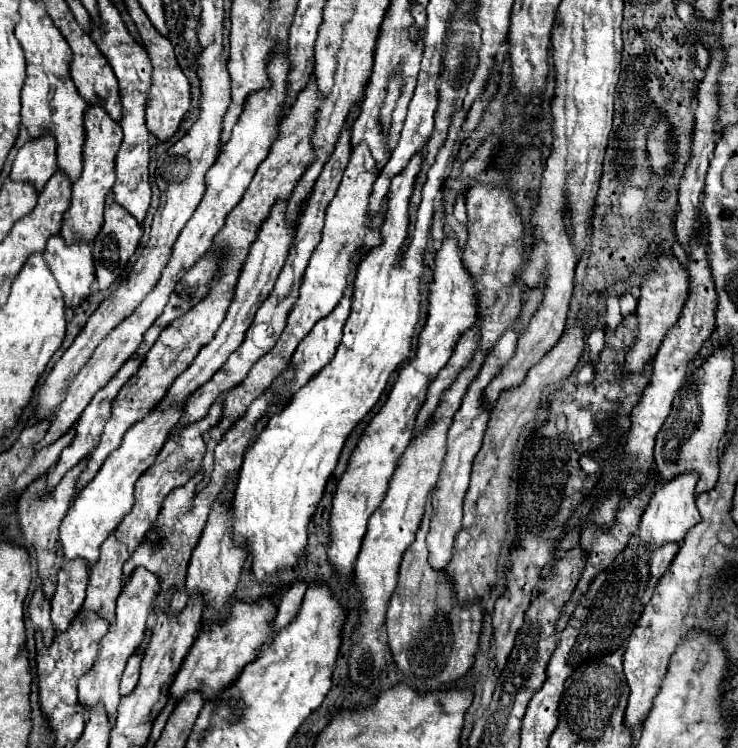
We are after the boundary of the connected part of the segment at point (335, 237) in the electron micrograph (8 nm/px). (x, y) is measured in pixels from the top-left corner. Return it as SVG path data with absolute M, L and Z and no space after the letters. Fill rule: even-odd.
M359 143L349 157L349 165L345 169L345 175L341 179L341 185L337 189L337 195L333 197L333 201L327 207L325 213L325 227L323 227L323 237L319 241L319 245L315 247L309 265L305 269L303 281L301 281L301 289L299 289L299 299L293 303L289 315L287 315L287 325L277 341L277 345L267 351L267 355L263 355L247 373L247 377L243 379L243 383L239 383L237 387L229 389L225 395L225 403L223 403L223 411L221 411L221 419L217 425L213 425L207 433L203 433L203 441L207 445L207 453L199 465L199 473L209 475L213 469L213 449L215 445L221 441L223 433L227 429L233 427L233 423L237 419L241 419L249 407L249 403L253 399L257 399L263 389L267 389L267 385L271 385L271 381L283 371L283 365L287 365L287 361L291 359L291 353L297 349L297 345L301 343L301 339L311 331L311 327L327 317L337 303L341 301L341 297L345 295L345 289L349 287L349 277L351 273L355 273L355 261L353 255L355 253L367 253L371 247L381 243L381 227L371 229L369 221L369 197L371 197L371 189L373 183L379 175L377 163L367 147L367 143Z

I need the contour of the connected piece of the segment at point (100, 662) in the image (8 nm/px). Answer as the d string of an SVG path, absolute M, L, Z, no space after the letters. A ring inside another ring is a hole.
M139 569L139 573L135 573L135 577L131 577L131 581L123 587L121 595L117 597L117 617L115 617L113 625L109 625L109 633L101 641L99 659L93 665L93 669L87 673L87 677L81 677L81 681L79 681L79 703L85 709L95 709L97 703L103 703L111 725L117 717L117 705L121 699L121 695L119 695L121 673L125 669L127 659L137 651L139 643L143 641L145 623L147 623L147 617L149 617L153 601L155 601L155 589L159 589L159 581L155 581L155 577L151 577L151 573L143 573L143 569Z

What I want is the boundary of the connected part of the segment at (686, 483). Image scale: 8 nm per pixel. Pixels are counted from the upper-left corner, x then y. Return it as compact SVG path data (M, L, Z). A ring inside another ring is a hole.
M683 473L683 477L675 477L675 481L659 483L649 499L649 505L641 517L639 539L649 549L655 551L667 543L683 543L687 531L699 523L699 511L695 507L695 473Z

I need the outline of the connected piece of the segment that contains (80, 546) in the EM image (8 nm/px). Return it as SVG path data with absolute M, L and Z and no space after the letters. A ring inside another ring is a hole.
M183 405L181 407L171 407L167 411L151 411L145 419L141 419L139 423L135 423L123 437L123 443L105 459L103 463L103 469L99 469L99 475L95 475L95 479L91 481L91 485L87 485L79 497L75 497L73 505L69 507L61 527L59 527L59 543L63 547L63 559L65 561L75 561L75 559L83 559L87 563L87 569L91 569L97 561L99 561L99 547L101 543L115 531L115 525L119 525L119 521L125 517L125 513L131 509L133 505L133 485L135 481L153 465L159 449L163 447L163 443L167 441L167 435L171 431L171 427L179 421L181 417L181 411L183 411ZM163 423L165 427L169 425L169 431L163 433Z

